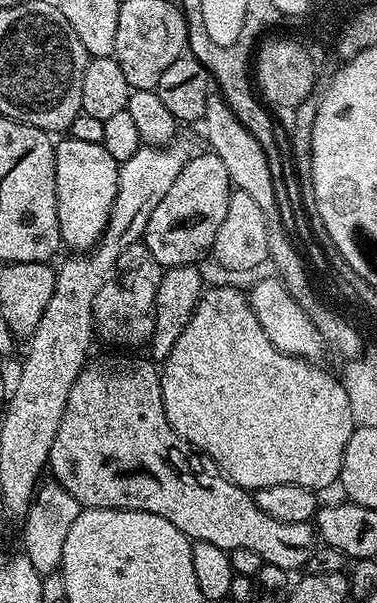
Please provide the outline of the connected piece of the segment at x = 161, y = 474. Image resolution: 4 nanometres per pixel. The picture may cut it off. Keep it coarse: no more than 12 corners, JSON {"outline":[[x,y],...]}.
{"outline":[[147,358],[88,359],[49,472],[288,574],[317,533],[269,518],[169,426]]}

